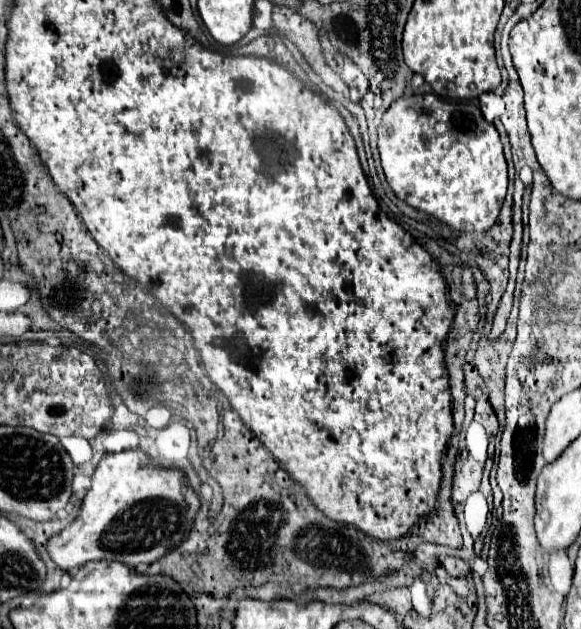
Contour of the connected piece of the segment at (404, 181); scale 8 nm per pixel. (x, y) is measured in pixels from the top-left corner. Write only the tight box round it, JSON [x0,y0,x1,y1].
[378,94,508,232]

